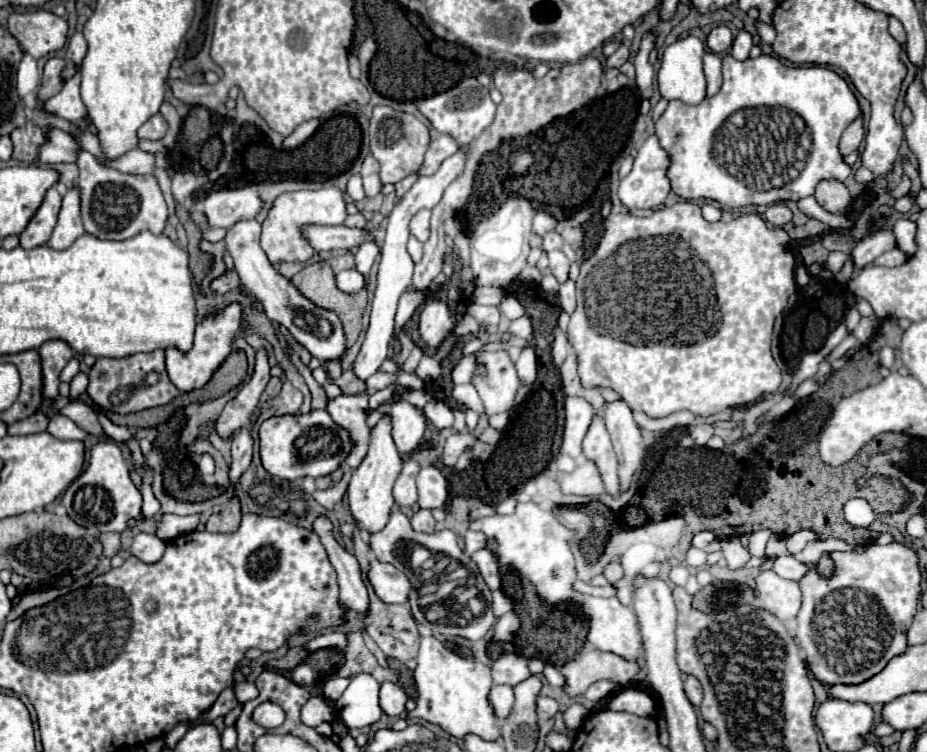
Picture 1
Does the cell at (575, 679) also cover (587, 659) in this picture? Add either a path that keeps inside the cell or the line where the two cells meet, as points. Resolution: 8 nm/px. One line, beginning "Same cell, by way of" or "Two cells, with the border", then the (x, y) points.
Same cell, by way of (579, 669)

